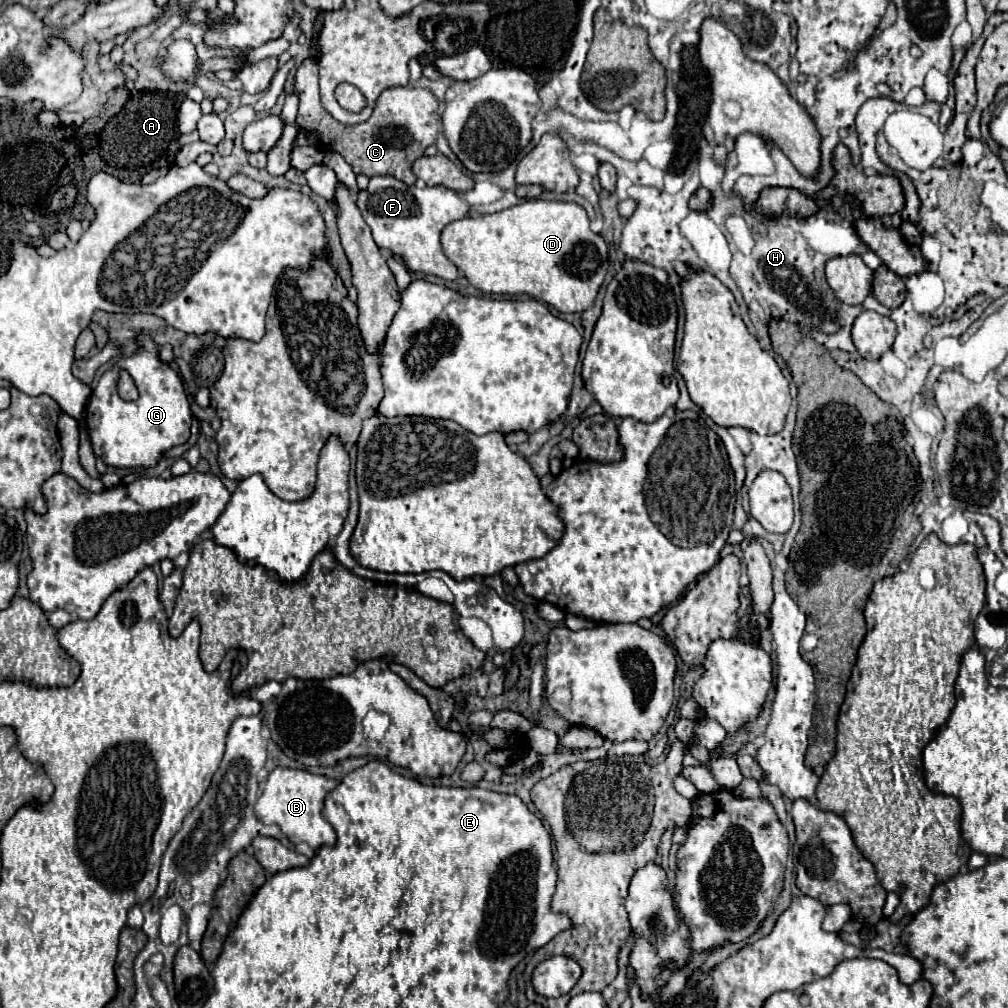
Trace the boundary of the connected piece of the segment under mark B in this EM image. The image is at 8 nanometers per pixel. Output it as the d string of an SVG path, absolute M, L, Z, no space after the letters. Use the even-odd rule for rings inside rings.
M275 768L269 772L265 782L261 784L263 794L255 804L255 814L263 824L277 824L281 832L295 844L307 842L311 848L319 848L323 844L335 844L335 830L323 818L323 800L325 796L337 786L337 780L311 774L307 770L293 770L293 768Z

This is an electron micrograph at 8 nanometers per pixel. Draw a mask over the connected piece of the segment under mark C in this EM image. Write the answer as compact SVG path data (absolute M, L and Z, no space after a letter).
M305 60L295 74L295 92L299 94L299 112L297 126L303 130L313 130L319 136L321 148L339 152L355 170L355 174L373 176L393 176L407 186L413 186L417 176L413 174L413 162L425 156L425 148L435 144L437 134L441 132L441 114L439 100L427 88L415 86L397 86L381 92L373 116L355 126L337 122L321 104L319 98L319 64L315 60Z

